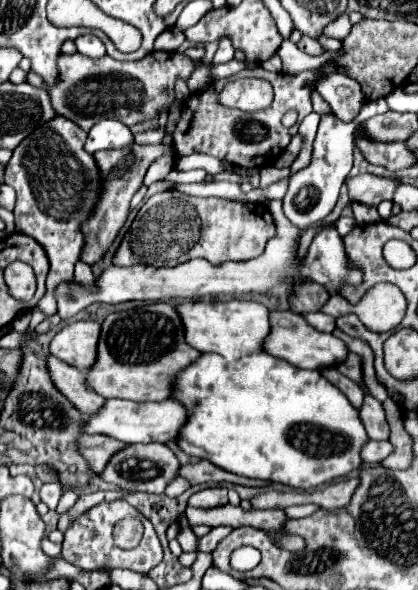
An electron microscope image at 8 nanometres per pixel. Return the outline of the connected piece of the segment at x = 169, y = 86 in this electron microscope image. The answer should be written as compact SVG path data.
M152 52L142 60L136 62L118 62L110 56L104 58L88 58L82 54L60 54L58 56L58 68L60 68L60 80L56 84L44 84L44 80L40 80L40 76L36 72L28 72L26 82L38 88L44 88L50 94L52 100L52 108L56 108L58 116L64 116L68 120L74 120L82 130L90 130L98 120L102 118L112 118L112 120L122 120L122 124L132 126L140 120L146 118L154 118L158 116L158 112L164 106L170 106L174 102L174 82L178 76L182 76L184 80L194 72L194 62L178 52Z

